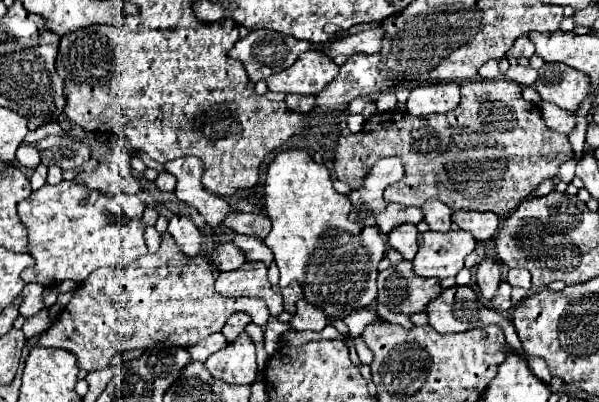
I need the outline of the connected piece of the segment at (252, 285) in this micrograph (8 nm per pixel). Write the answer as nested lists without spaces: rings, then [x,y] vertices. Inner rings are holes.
[[[245,262],[245,266],[237,270],[219,272],[215,290],[227,298],[259,296],[267,302],[273,316],[279,316],[283,312],[283,296],[269,284],[267,266],[263,262]]]

